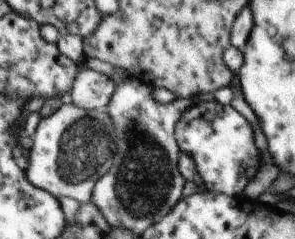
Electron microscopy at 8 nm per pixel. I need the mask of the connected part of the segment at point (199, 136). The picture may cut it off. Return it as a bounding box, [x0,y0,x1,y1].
[174,102,259,196]

